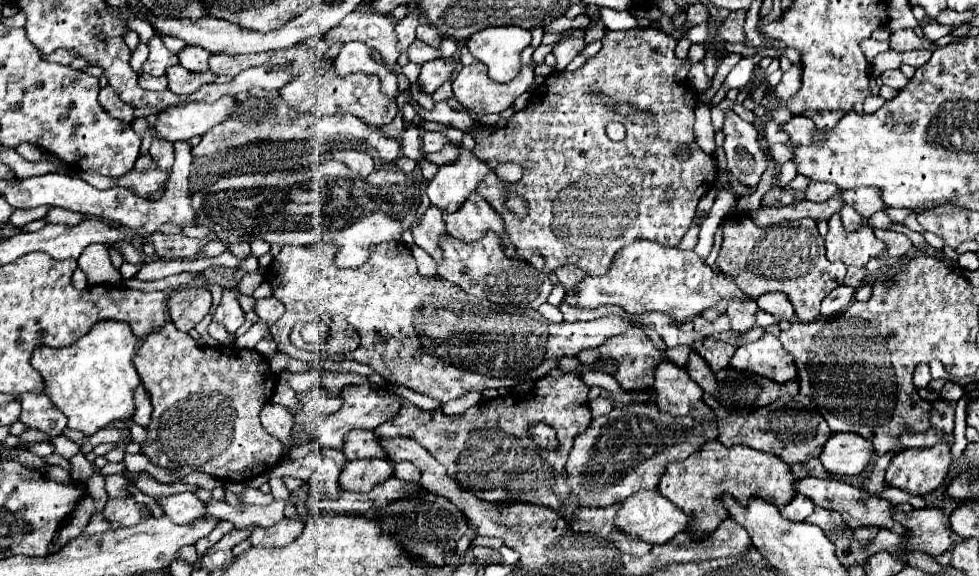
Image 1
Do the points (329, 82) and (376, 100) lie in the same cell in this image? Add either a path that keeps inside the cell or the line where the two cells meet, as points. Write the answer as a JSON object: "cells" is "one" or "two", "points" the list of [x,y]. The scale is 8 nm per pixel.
{"cells":"one","points":[[341,85],[348,109],[367,108]]}

